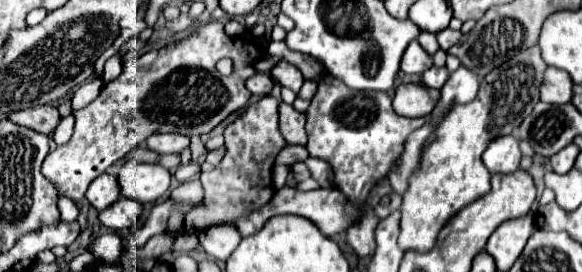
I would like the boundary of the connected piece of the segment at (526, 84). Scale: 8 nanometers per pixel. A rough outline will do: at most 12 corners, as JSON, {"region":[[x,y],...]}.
{"region":[[539,46],[491,70],[423,148],[403,250],[489,192],[483,150],[539,102]]}

